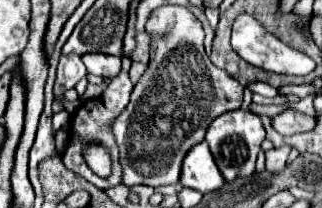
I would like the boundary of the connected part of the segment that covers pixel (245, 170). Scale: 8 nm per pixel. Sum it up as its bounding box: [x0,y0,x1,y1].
[205,108,265,180]

